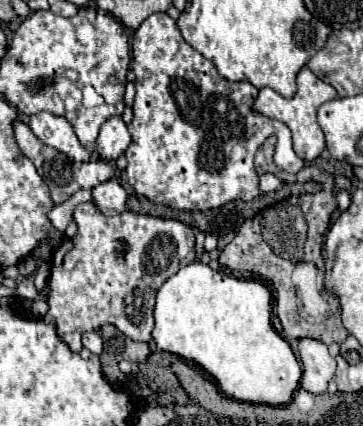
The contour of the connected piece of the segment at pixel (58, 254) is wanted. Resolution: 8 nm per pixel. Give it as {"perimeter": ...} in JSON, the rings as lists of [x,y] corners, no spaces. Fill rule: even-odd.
{"perimeter":[[[87,203],[75,207],[73,221],[77,223],[77,235],[63,241],[51,259],[51,275],[47,281],[49,311],[45,319],[57,325],[57,333],[77,353],[83,349],[83,333],[97,331],[105,323],[113,323],[133,341],[151,341],[153,303],[161,283],[165,283],[165,255],[167,279],[181,265],[193,263],[193,229],[177,219],[161,219],[133,211],[107,217],[95,205]],[[147,265],[153,265],[153,277]]]}

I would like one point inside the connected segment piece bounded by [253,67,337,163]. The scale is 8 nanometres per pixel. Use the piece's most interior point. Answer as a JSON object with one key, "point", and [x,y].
{"point":[299,113]}

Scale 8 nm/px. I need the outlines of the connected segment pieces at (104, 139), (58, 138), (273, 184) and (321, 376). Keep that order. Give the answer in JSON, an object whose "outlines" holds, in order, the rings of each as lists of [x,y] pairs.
{"outlines":[[[[115,115],[115,117],[109,117],[99,131],[97,153],[105,161],[115,161],[129,143],[131,143],[131,135],[127,125],[121,115]]],[[[41,111],[29,119],[29,127],[45,145],[59,149],[61,153],[77,161],[89,161],[91,153],[79,143],[73,125],[65,117],[57,117],[49,111]]],[[[265,173],[265,175],[259,177],[259,189],[261,189],[263,193],[275,191],[275,189],[279,189],[281,185],[283,185],[283,181],[281,181],[277,175],[273,175],[273,173]]],[[[315,339],[299,341],[299,359],[303,365],[301,389],[309,393],[325,393],[327,383],[335,373],[335,359],[329,355],[327,347]]]]}

